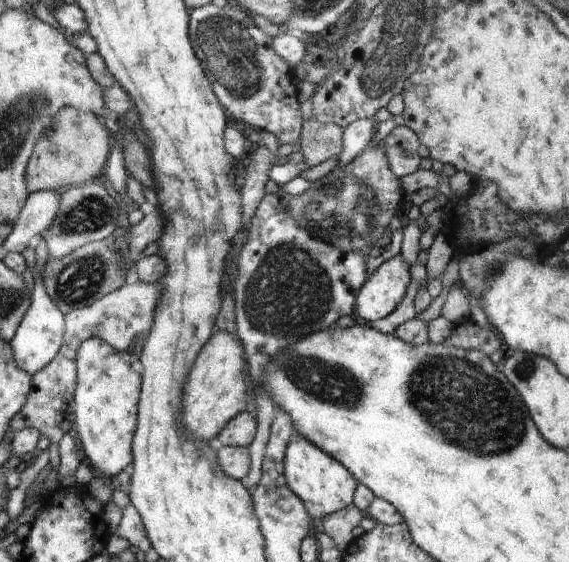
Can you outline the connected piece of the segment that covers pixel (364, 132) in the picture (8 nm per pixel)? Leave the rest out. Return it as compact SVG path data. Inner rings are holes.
M359 119L343 129L343 148L339 154L339 166L348 165L371 142L377 132L375 119Z

